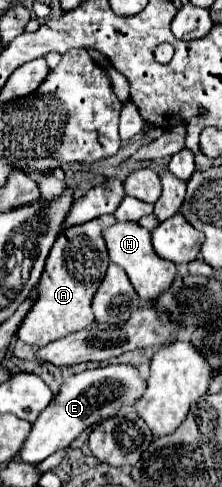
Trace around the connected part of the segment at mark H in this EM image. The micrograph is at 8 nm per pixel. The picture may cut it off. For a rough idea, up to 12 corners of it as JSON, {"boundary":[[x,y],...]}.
{"boundary":[[136,221],[104,229],[110,261],[126,271],[142,305],[178,275]]}

